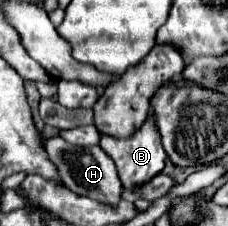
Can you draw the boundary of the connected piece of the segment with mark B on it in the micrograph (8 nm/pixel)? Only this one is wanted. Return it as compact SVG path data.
M152 116L144 122L144 126L130 138L118 140L112 136L102 136L100 140L100 148L114 160L116 168L118 168L118 176L124 184L124 188L136 188L142 186L146 182L150 182L156 174L160 174L164 170L164 162L166 162L166 152L160 144L160 134L156 134L156 124L152 122Z

